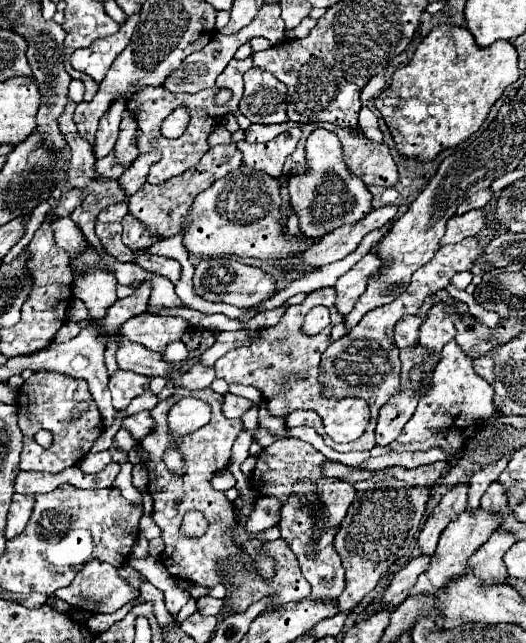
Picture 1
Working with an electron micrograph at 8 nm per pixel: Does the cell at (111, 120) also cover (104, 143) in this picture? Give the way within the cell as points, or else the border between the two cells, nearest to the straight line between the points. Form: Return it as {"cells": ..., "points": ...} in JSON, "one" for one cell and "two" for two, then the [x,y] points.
{"cells":"one","points":[[111,127]]}

